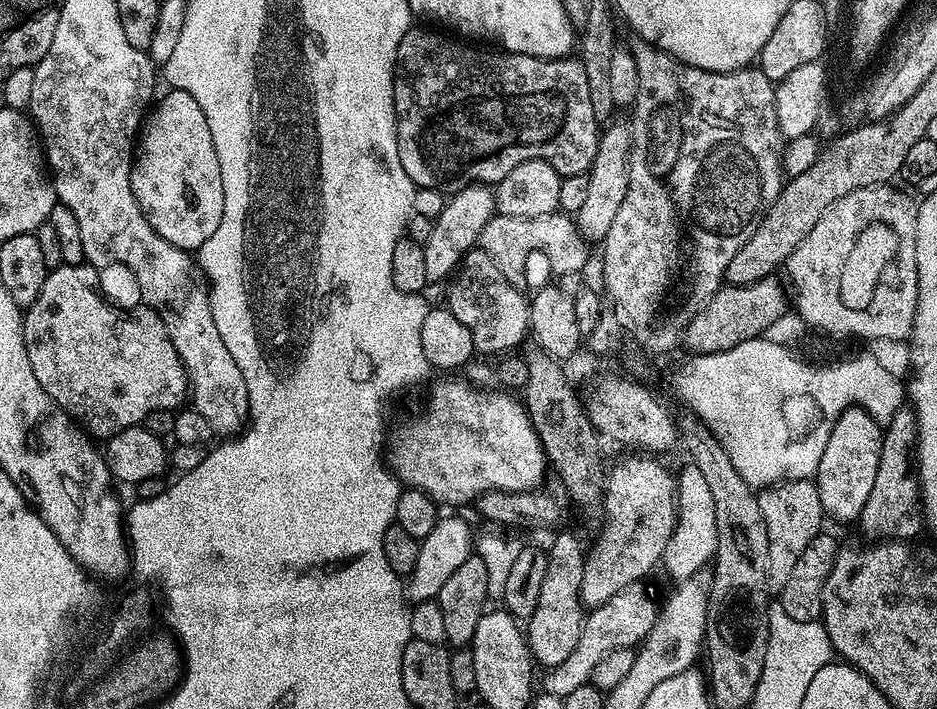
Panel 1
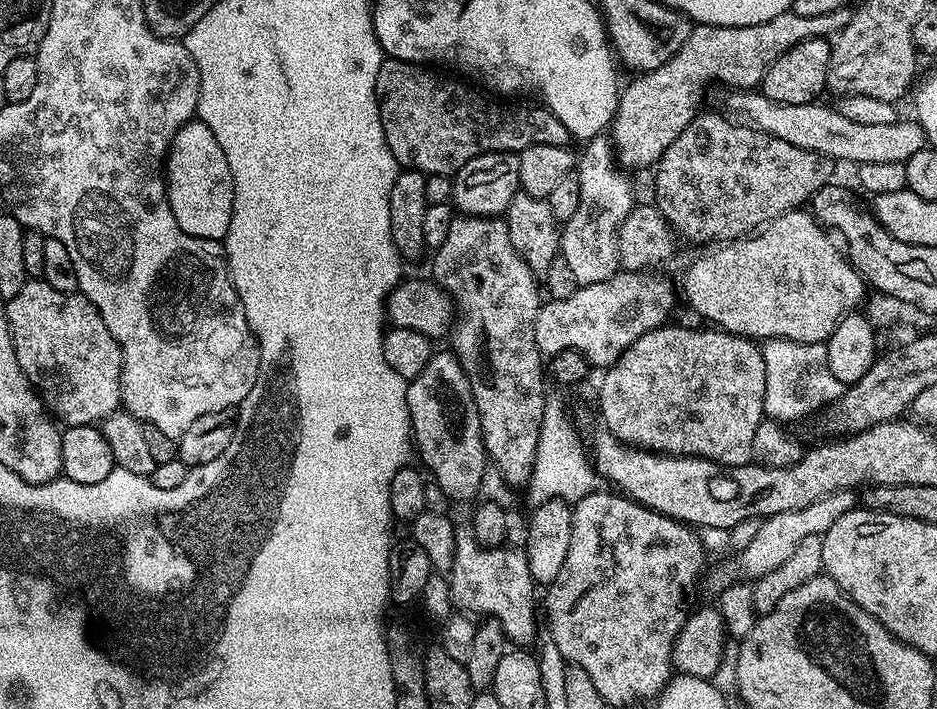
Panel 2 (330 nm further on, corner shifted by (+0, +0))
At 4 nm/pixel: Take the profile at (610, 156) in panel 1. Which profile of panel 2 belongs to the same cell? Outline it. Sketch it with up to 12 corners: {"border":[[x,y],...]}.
{"border":[[851,7],[754,26],[696,24],[682,50],[623,85],[610,141],[651,169],[707,84],[755,89],[798,42],[835,37]]}

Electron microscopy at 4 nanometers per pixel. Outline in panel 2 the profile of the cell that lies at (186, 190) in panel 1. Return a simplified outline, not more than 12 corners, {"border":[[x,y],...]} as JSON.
{"border":[[198,118],[168,145],[166,191],[178,226],[223,241],[234,182]]}

